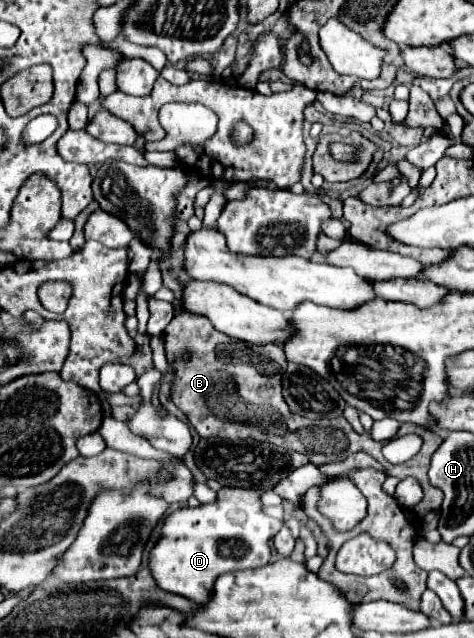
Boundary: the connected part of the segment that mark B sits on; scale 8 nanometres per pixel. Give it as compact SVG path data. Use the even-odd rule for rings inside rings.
M179 312L163 332L165 340L165 354L169 364L173 366L173 382L171 382L171 400L177 408L181 408L195 432L201 438L255 438L259 442L273 442L283 448L291 448L295 452L305 452L309 458L317 458L319 462L333 462L343 460L353 452L367 452L375 460L379 460L389 476L405 478L415 476L425 492L425 498L417 504L417 508L403 509L405 516L413 522L421 520L427 510L439 510L443 502L443 492L435 488L429 478L429 460L431 454L441 446L441 438L421 428L423 446L419 454L403 464L391 464L383 458L379 442L375 442L369 434L357 434L349 422L339 416L333 420L309 420L298 414L292 414L281 396L281 378L287 368L285 354L275 344L253 346L243 340L227 338L213 330L211 322L203 316L195 316L189 312ZM183 354L191 354L191 358L183 358Z

